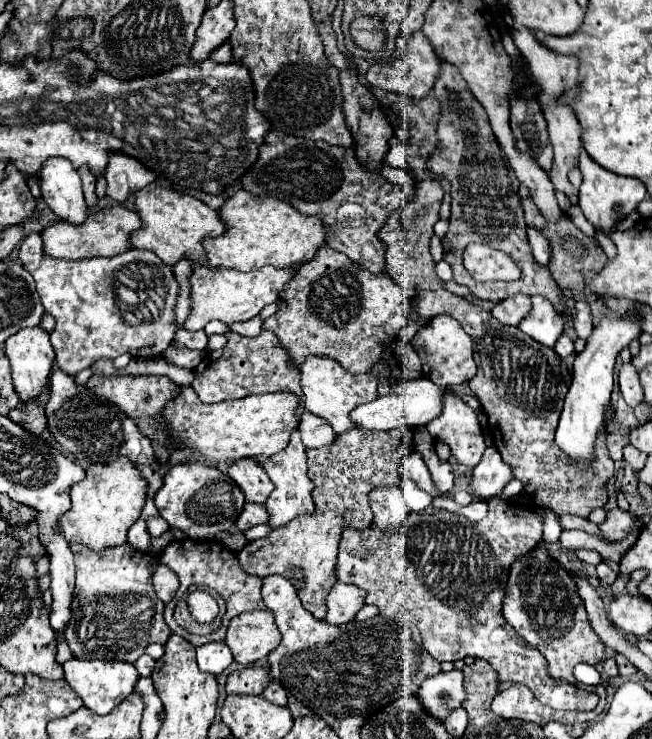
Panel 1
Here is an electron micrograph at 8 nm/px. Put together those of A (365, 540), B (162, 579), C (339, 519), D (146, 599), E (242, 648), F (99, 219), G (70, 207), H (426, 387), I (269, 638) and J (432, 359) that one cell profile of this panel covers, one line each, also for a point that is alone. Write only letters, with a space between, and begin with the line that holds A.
A
B
C
D
E I
F
G
H
J

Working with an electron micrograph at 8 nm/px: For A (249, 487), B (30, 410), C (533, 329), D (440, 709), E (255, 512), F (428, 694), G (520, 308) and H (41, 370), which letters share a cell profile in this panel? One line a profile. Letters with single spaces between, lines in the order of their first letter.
A
B
C
D F
E
G
H

